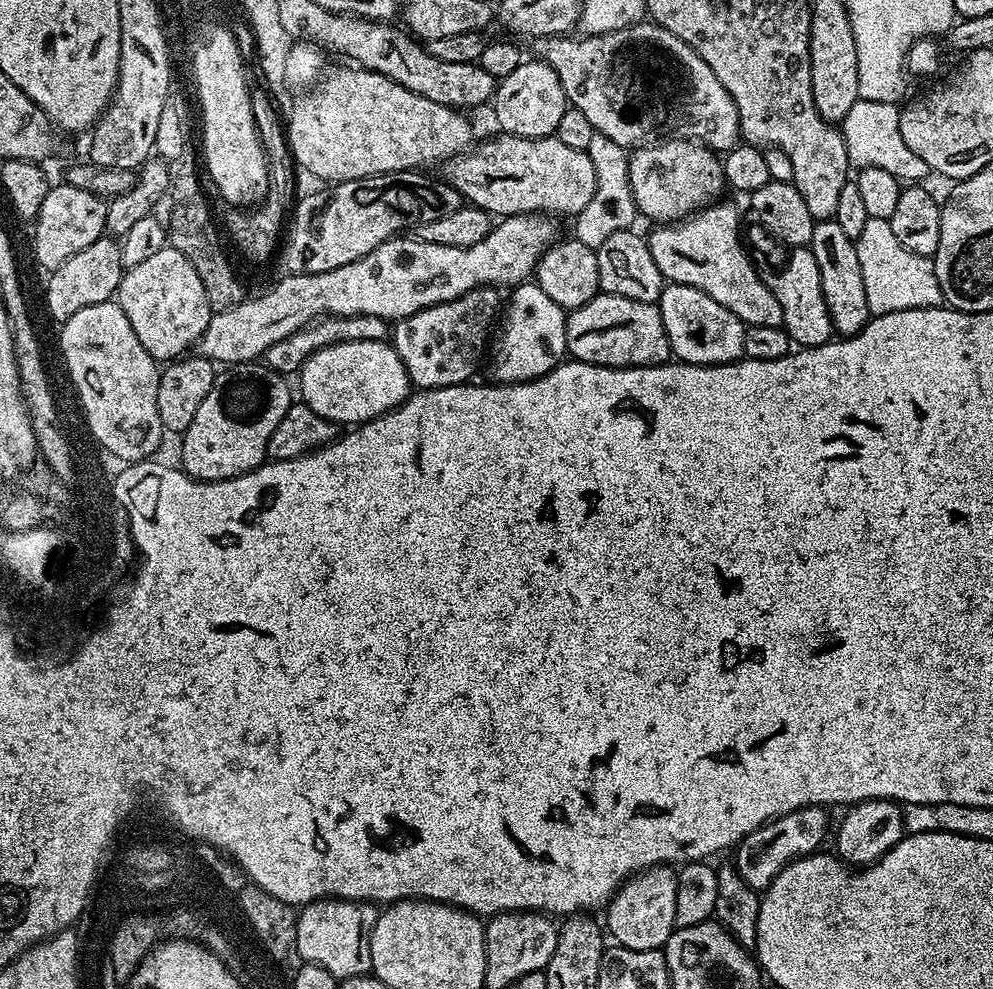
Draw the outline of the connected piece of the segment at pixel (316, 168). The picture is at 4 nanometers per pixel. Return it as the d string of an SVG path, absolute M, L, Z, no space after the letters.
M348 66L352 68L340 68L337 72L329 71L311 90L305 91L304 96L292 108L292 121L287 121L287 142L291 148L292 159L295 163L305 168L312 176L324 180L320 182L339 182L342 180L361 180L367 176L381 176L382 174L390 174L391 172L411 172L413 170L428 170L431 164L443 165L449 160L456 159L457 156L469 151L472 140L472 128L468 125L468 120L463 111L455 108L447 108L438 102L430 102L430 98L426 98L422 94L414 94L414 90L406 90L406 86L402 86L398 82L394 82L389 76L383 76L377 72L373 72L367 68L359 66Z

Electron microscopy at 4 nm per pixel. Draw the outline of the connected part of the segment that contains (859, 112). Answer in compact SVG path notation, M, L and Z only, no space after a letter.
M856 100L854 106L850 106L850 114L846 114L846 118L842 122L842 131L848 162L853 169L881 168L899 173L900 164L908 172L918 168L914 150L910 150L910 146L906 146L906 142L902 142L900 108L896 104Z

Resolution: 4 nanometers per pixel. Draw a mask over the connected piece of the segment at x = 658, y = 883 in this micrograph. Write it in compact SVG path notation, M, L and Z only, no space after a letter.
M671 867L649 868L647 872L637 872L624 883L616 895L608 901L607 931L617 945L630 950L660 950L667 944L674 929L675 892L677 873Z

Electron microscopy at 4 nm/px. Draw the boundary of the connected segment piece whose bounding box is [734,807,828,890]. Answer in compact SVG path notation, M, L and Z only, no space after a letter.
M823 807L799 808L776 820L769 820L758 830L741 840L734 849L736 861L734 867L737 874L746 882L746 886L755 890L767 890L775 876L786 865L794 863L801 856L811 856L824 840L828 832L828 816Z

